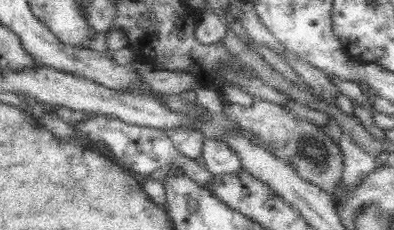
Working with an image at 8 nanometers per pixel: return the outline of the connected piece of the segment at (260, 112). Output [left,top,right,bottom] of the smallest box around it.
[222,99,342,197]

